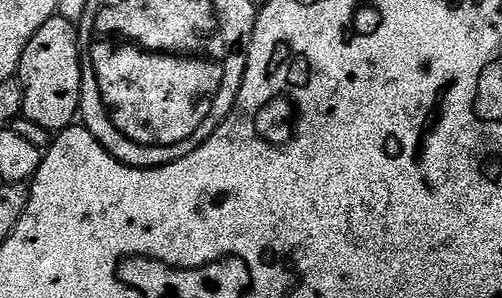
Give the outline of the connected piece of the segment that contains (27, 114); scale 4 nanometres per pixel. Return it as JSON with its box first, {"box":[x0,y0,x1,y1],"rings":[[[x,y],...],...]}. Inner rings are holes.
{"box":[18,16,80,134],"rings":[[[51,16],[30,38],[20,59],[18,79],[24,91],[23,119],[42,126],[50,134],[59,134],[77,123],[80,110],[80,33],[65,16]]]}

